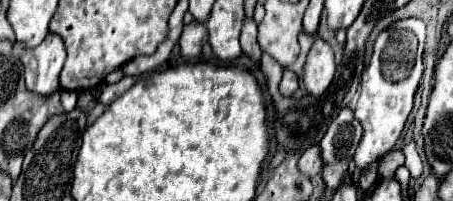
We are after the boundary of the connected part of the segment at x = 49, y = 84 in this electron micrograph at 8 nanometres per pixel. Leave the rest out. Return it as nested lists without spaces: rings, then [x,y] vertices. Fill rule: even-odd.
[[[48,34],[40,46],[26,50],[22,58],[26,70],[26,88],[44,96],[58,90],[58,74],[64,60],[64,42],[56,34]]]

